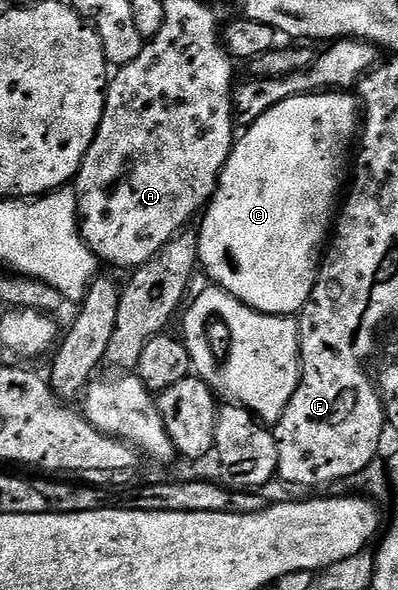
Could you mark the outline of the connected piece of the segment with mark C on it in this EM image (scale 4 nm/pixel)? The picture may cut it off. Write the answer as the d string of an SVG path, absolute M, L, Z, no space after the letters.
M331 90L329 92L314 92L310 96L288 98L276 106L272 106L272 110L268 110L268 114L256 118L254 125L245 129L237 137L235 146L230 151L228 162L219 175L218 189L214 191L213 198L204 209L204 215L201 217L201 220L203 219L202 228L197 229L198 263L201 271L209 277L211 285L223 288L225 292L232 294L242 304L247 304L250 308L255 308L257 312L263 312L269 316L293 317L295 314L301 313L303 306L310 300L312 290L316 286L320 261L324 255L324 245L331 235L332 225L336 220L336 209L340 204L340 193L343 191L344 181L348 176L348 165L352 160L352 149L355 147L356 137L359 132L359 101L349 91Z

